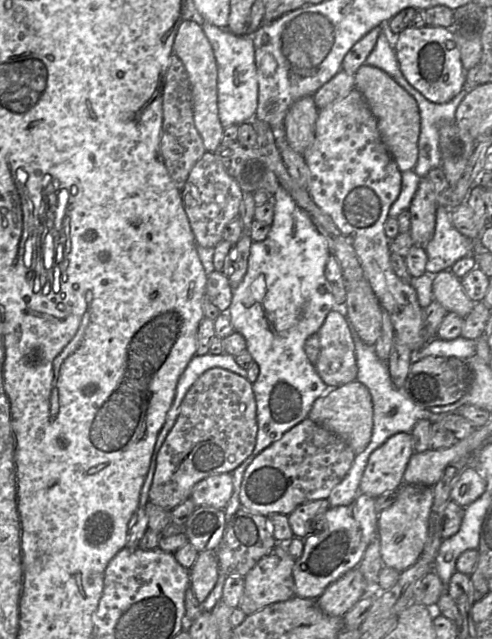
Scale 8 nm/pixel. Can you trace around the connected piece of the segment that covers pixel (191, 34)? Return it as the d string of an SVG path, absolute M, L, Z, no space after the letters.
M184 20L176 33L173 53L180 58L188 74L195 127L202 137L206 151L214 153L222 141L224 127L218 114L217 62L213 48L202 27L194 21Z

